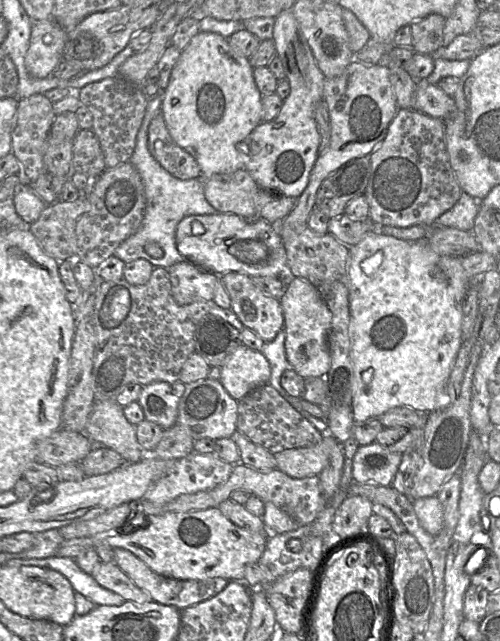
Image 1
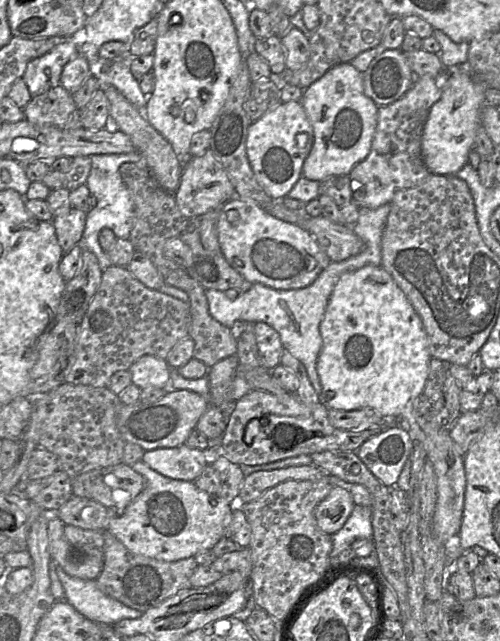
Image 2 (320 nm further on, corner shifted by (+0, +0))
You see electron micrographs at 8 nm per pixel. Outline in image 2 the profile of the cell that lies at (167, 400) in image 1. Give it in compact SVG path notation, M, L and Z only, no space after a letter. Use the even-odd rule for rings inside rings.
M144 355L128 369L132 383L141 388L170 388L170 366L166 359Z

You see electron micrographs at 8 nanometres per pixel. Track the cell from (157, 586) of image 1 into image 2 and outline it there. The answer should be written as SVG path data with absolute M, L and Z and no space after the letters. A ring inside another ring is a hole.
M103 531L104 568L96 578L98 588L122 604L145 612L183 589L191 588L190 578L198 566L194 557L166 562L132 554L110 531Z

